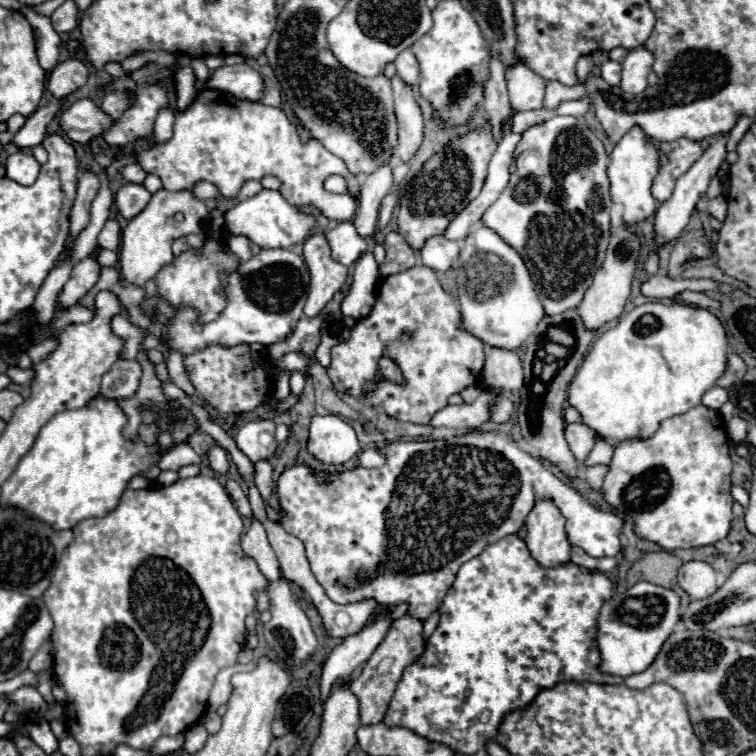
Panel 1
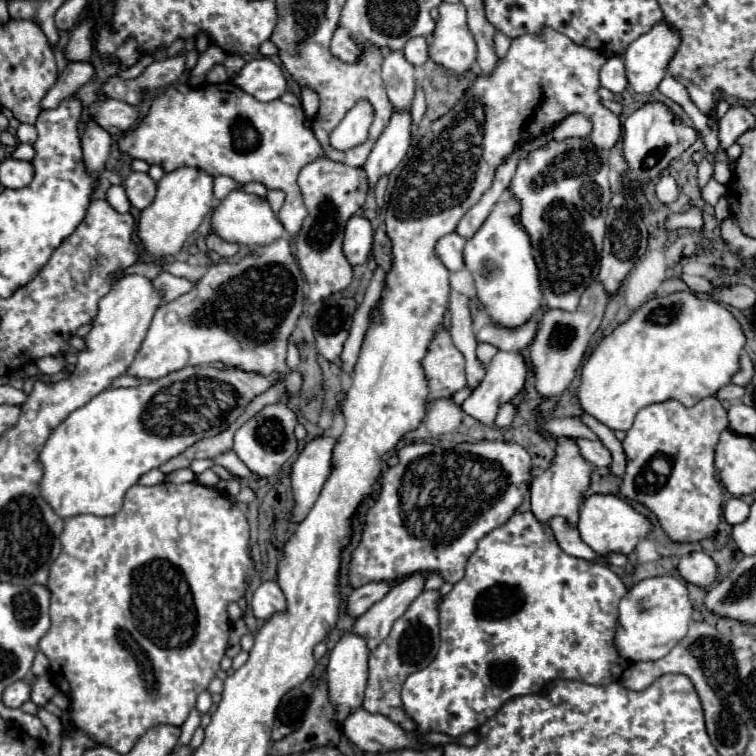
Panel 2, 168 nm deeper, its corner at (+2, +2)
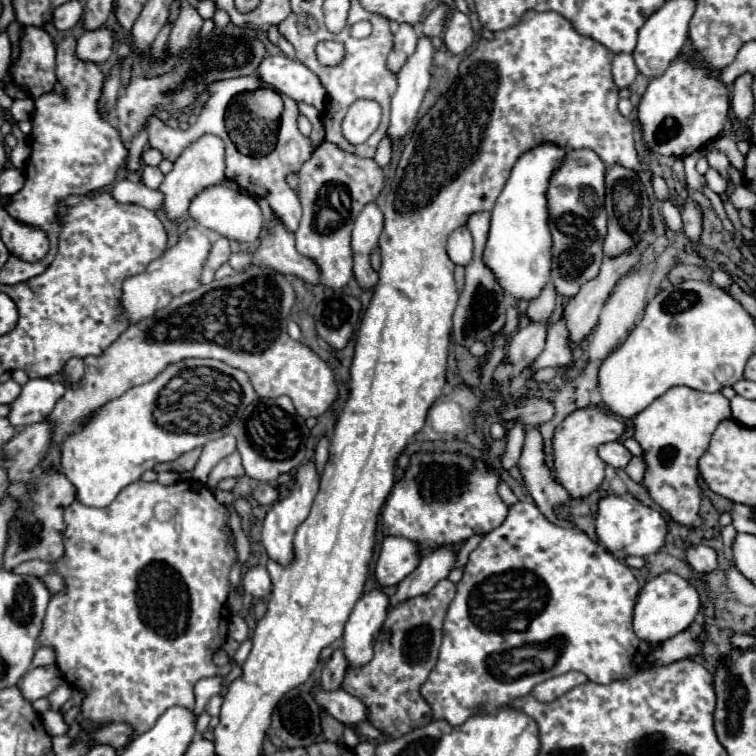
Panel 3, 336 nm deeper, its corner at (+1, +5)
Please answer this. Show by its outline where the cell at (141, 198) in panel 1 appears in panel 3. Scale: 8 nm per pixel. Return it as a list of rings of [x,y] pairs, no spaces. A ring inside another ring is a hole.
[[[145,166],[141,178],[143,178],[143,184],[145,184],[145,186],[149,186],[149,188],[155,190],[155,188],[159,188],[159,184],[163,182],[163,172],[161,172],[159,168],[155,168],[155,166]]]

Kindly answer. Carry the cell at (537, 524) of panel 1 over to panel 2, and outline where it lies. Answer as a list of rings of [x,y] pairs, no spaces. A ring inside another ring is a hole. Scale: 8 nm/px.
[[[560,437],[558,439],[556,457],[554,457],[552,465],[544,473],[536,475],[534,481],[532,481],[532,485],[530,485],[532,515],[542,525],[550,525],[550,519],[554,519],[554,517],[564,517],[566,525],[574,527],[576,521],[578,521],[580,501],[582,501],[584,491],[588,489],[588,483],[590,483],[590,471],[592,471],[592,465],[580,457],[574,439]]]

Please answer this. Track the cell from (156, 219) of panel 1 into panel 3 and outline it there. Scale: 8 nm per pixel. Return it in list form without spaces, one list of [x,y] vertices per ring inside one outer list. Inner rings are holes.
[[[205,134],[183,150],[183,154],[175,160],[173,170],[165,176],[159,188],[165,194],[163,210],[167,212],[167,218],[181,220],[183,216],[187,216],[187,206],[191,198],[195,198],[195,194],[203,192],[207,186],[219,184],[223,180],[225,180],[225,142],[219,136]]]

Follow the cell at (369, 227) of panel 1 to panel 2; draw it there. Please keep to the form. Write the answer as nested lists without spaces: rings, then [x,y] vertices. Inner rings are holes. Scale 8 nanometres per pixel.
[[[394,111],[390,125],[378,137],[378,141],[364,165],[370,191],[374,191],[380,177],[390,175],[398,167],[398,163],[404,159],[408,147],[410,147],[410,111],[406,111],[406,113]]]

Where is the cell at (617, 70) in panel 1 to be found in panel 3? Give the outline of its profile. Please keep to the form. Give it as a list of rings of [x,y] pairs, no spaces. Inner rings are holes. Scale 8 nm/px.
[[[615,54],[613,58],[613,80],[619,88],[629,86],[637,76],[637,66],[631,54]]]

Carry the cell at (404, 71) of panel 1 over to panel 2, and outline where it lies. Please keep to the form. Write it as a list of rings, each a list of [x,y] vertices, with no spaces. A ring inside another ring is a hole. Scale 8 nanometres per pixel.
[[[416,37],[410,39],[404,47],[404,57],[408,63],[412,63],[414,67],[422,67],[428,61],[428,53],[426,53],[426,39],[424,37]]]

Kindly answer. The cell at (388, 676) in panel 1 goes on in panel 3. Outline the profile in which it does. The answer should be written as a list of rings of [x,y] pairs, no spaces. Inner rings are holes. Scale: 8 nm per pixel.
[[[441,580],[431,592],[399,602],[389,612],[379,632],[373,660],[365,666],[349,666],[345,672],[341,688],[367,706],[367,720],[389,738],[399,738],[407,734],[407,730],[431,722],[431,706],[421,696],[419,688],[437,662],[441,628],[455,590],[453,582]]]

